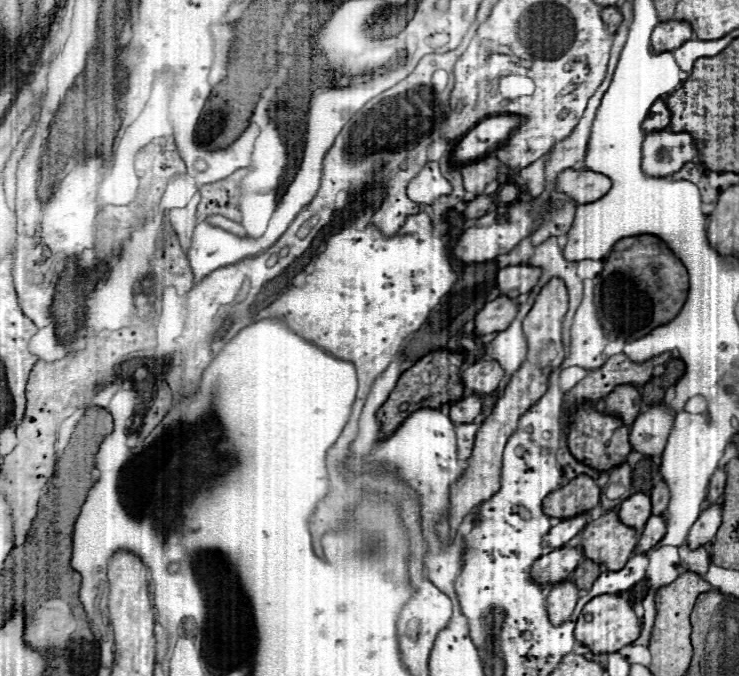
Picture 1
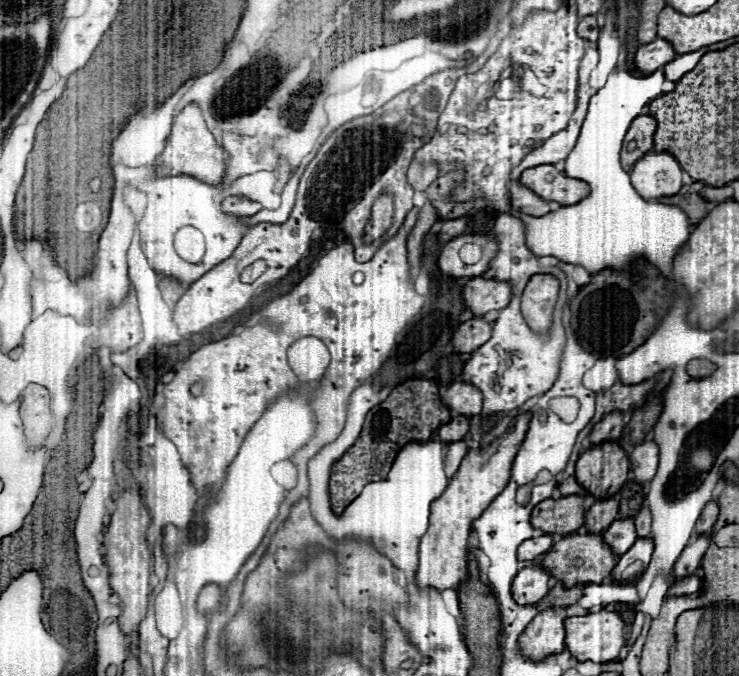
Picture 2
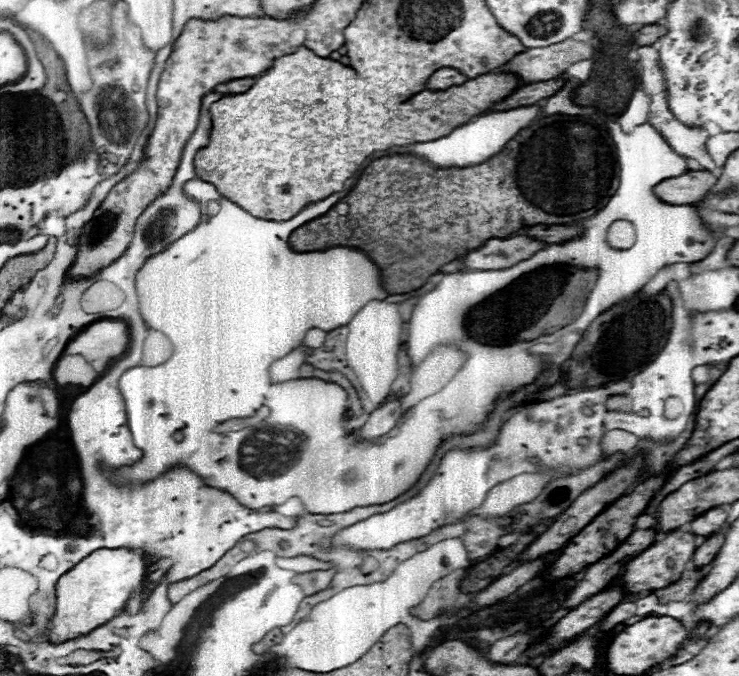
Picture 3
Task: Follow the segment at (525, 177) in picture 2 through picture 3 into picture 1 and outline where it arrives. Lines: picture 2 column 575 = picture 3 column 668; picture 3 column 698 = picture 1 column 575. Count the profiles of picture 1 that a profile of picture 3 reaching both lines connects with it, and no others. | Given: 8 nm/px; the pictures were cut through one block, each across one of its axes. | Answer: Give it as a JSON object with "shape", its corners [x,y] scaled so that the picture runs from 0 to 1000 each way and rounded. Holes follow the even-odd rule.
{"shape":[[[766,251],[755,260],[755,284],[769,287],[779,302],[798,302],[812,296],[823,281],[828,269],[823,260],[815,260],[809,254],[798,251]]]}

